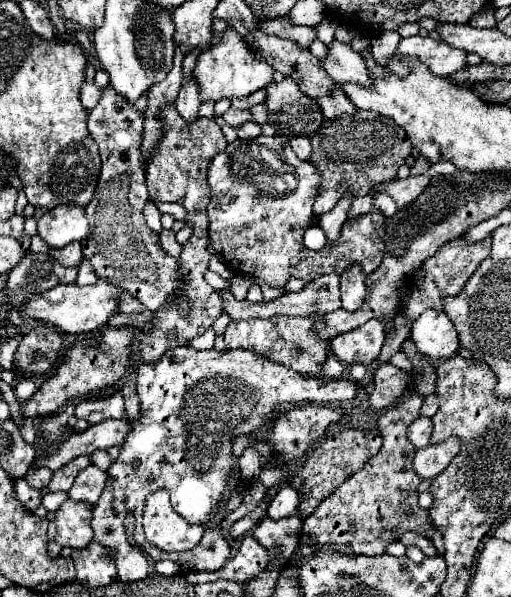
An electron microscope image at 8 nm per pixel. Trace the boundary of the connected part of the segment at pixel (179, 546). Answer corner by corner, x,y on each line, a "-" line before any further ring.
164,489
148,494
142,524
148,542
166,552
190,550
198,546
204,534
202,524
190,524
174,511
169,493

